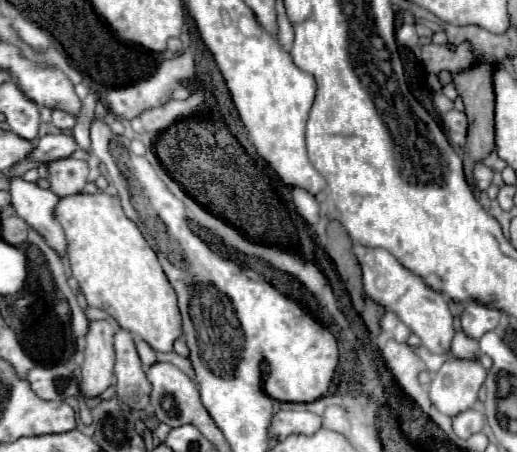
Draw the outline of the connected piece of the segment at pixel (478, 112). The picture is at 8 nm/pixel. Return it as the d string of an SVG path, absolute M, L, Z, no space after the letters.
M480 60L476 66L454 74L454 88L464 102L464 114L468 118L468 136L464 146L468 156L464 156L464 164L466 168L472 168L476 162L482 162L494 150L494 90L490 62Z

